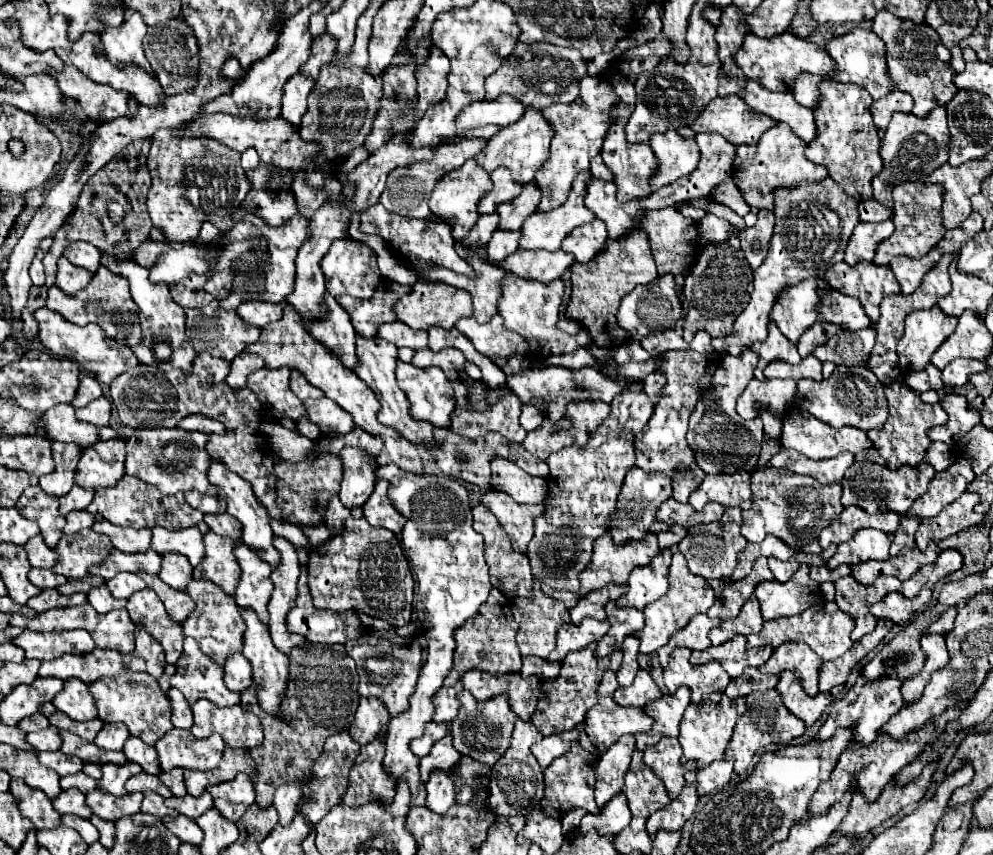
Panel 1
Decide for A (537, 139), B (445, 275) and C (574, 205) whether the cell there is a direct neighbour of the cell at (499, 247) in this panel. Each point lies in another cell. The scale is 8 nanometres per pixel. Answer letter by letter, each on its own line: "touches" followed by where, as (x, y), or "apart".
A: apart
B: touches (492, 263)
C: touches (519, 239)

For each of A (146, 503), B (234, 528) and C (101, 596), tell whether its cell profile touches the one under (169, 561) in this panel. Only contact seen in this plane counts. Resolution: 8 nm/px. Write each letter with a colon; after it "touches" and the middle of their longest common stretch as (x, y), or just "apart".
A: apart
B: apart
C: apart

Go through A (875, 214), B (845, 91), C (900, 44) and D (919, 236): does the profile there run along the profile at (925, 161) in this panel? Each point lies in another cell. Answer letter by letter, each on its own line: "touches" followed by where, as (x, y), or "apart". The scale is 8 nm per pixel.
A: touches (882, 204)
B: touches (880, 170)
C: touches (928, 112)
D: touches (898, 184)

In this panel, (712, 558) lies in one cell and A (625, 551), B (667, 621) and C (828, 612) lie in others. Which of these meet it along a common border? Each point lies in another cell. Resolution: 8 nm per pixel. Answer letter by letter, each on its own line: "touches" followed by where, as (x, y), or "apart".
A: apart
B: touches (687, 565)
C: apart

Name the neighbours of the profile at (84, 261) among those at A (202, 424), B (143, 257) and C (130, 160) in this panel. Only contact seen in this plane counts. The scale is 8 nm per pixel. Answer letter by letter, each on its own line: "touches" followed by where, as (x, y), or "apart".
A: apart
B: apart
C: touches (83, 240)

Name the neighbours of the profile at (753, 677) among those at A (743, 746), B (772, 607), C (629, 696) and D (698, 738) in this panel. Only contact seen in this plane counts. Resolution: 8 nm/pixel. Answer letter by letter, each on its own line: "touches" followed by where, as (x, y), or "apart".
A: touches (759, 690)
B: apart
C: apart
D: touches (733, 697)

